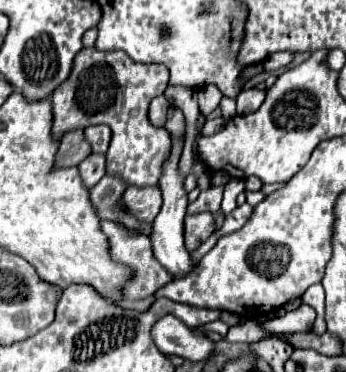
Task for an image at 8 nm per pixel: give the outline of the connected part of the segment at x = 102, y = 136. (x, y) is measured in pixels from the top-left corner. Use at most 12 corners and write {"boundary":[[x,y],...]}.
{"boundary":[[107,125],[85,129],[93,153],[107,153],[111,129]]}

